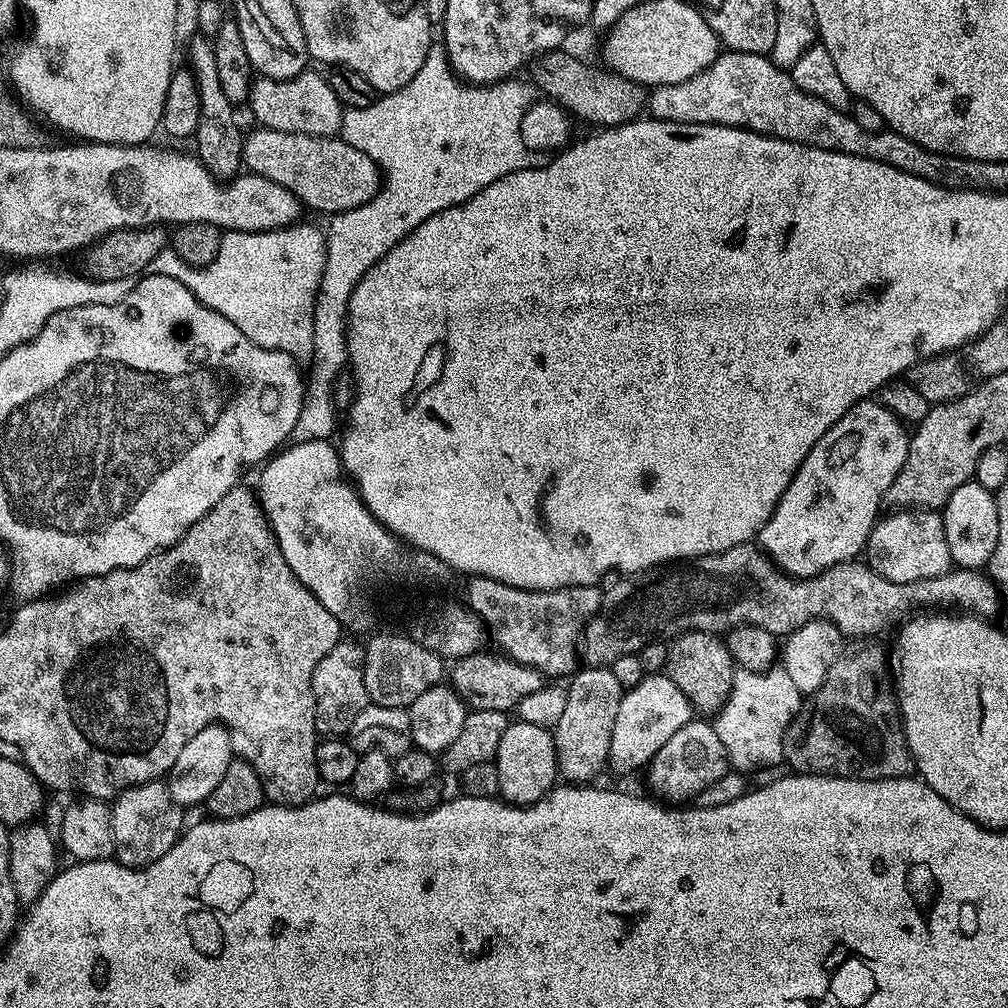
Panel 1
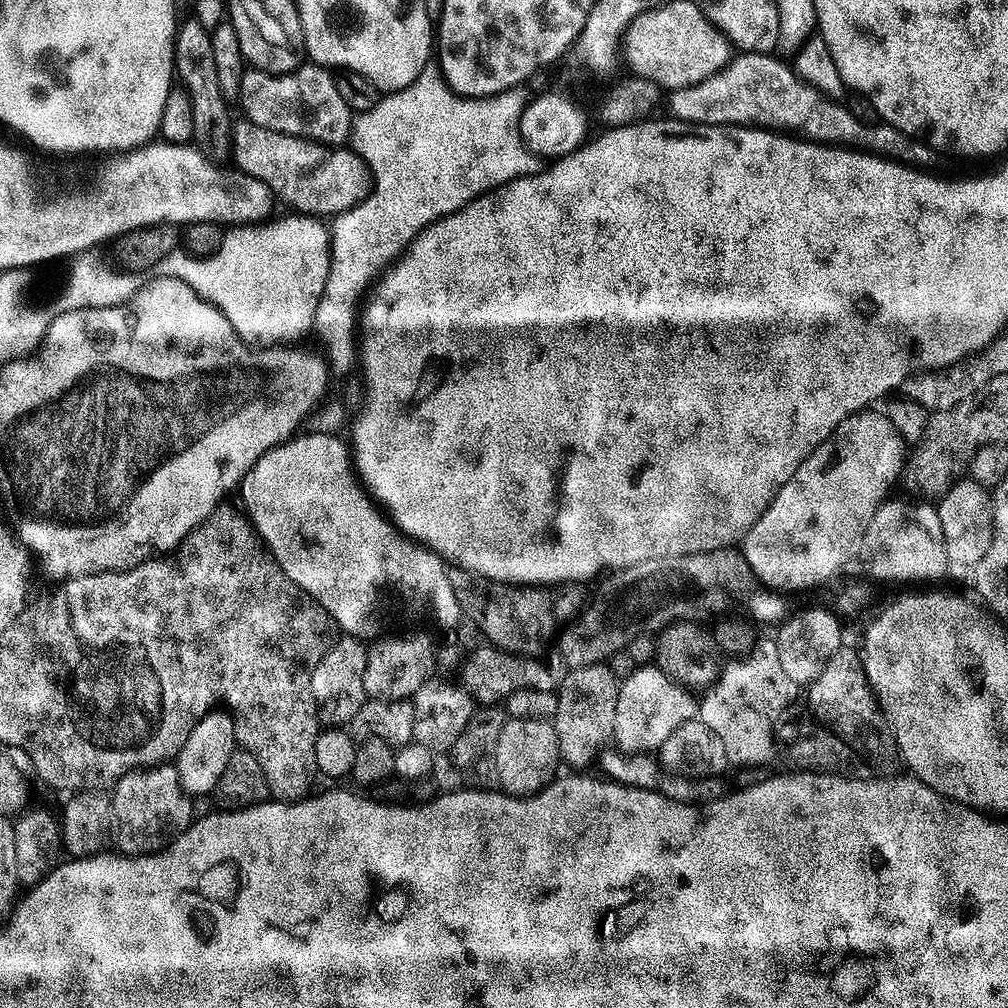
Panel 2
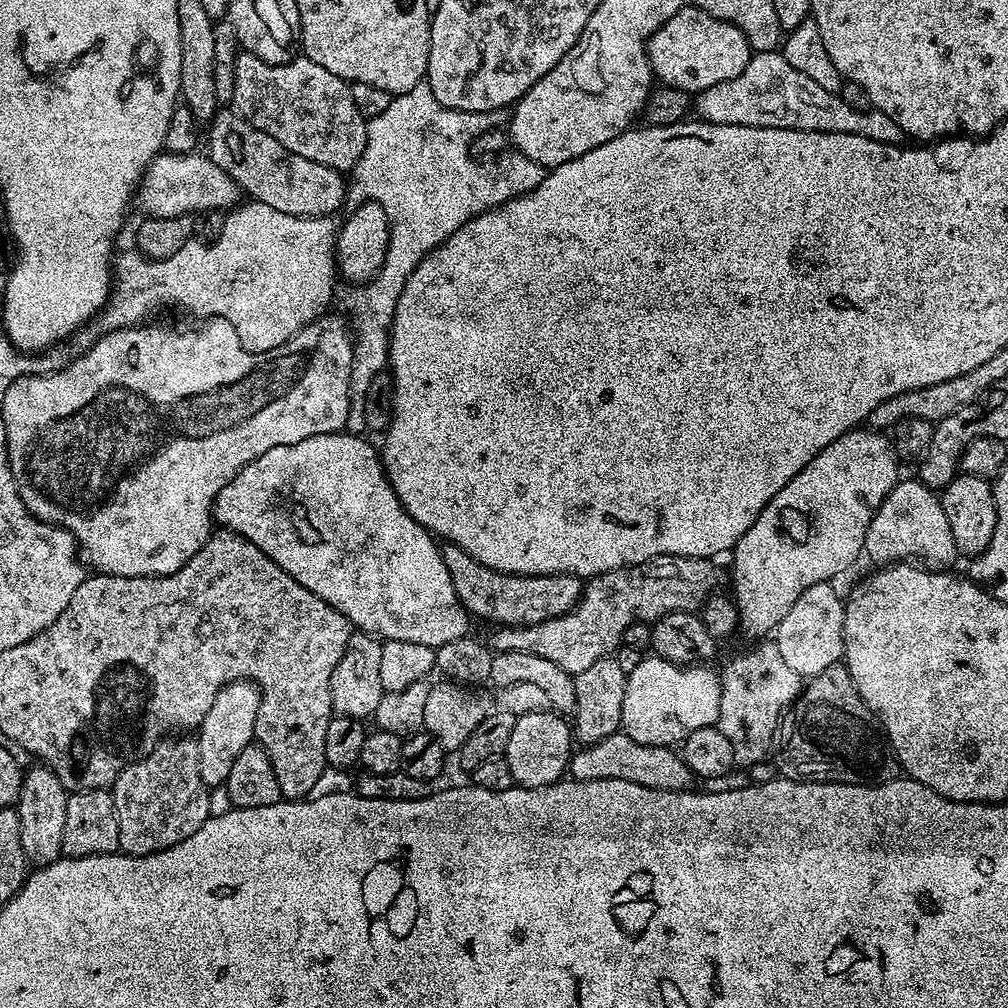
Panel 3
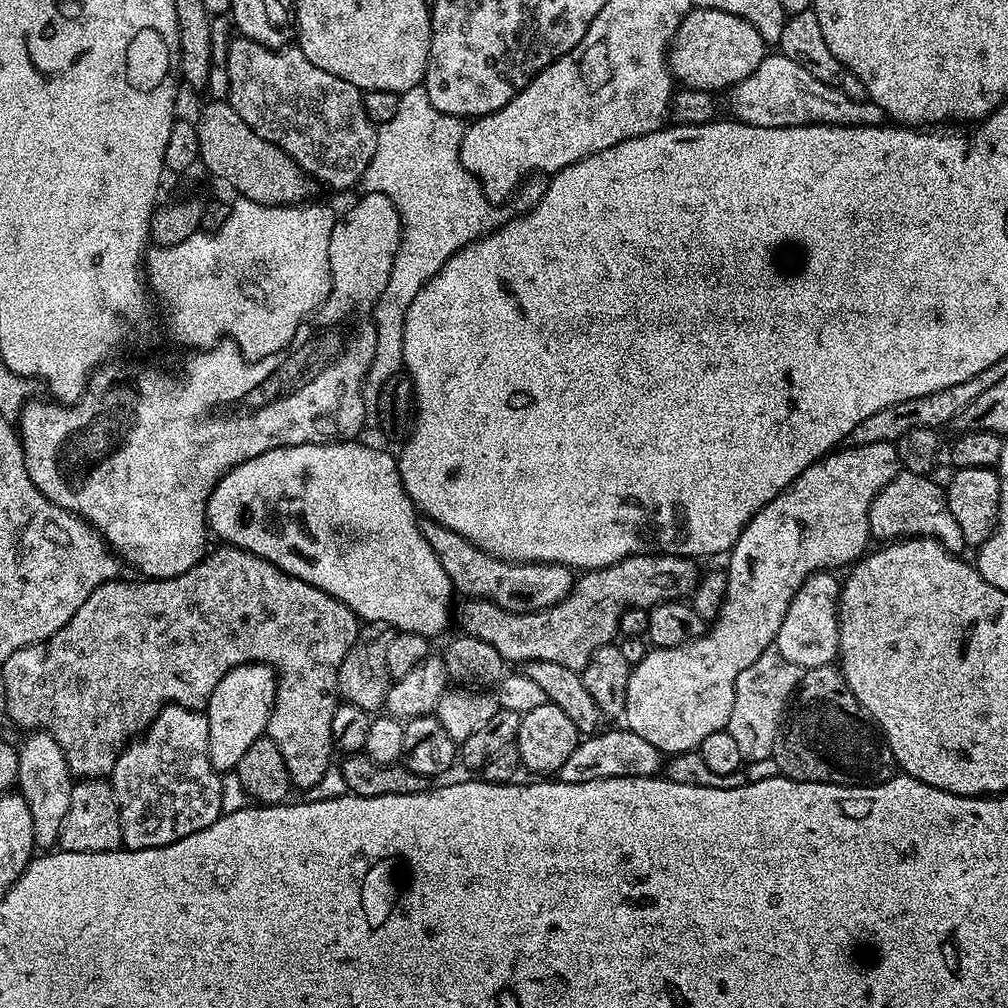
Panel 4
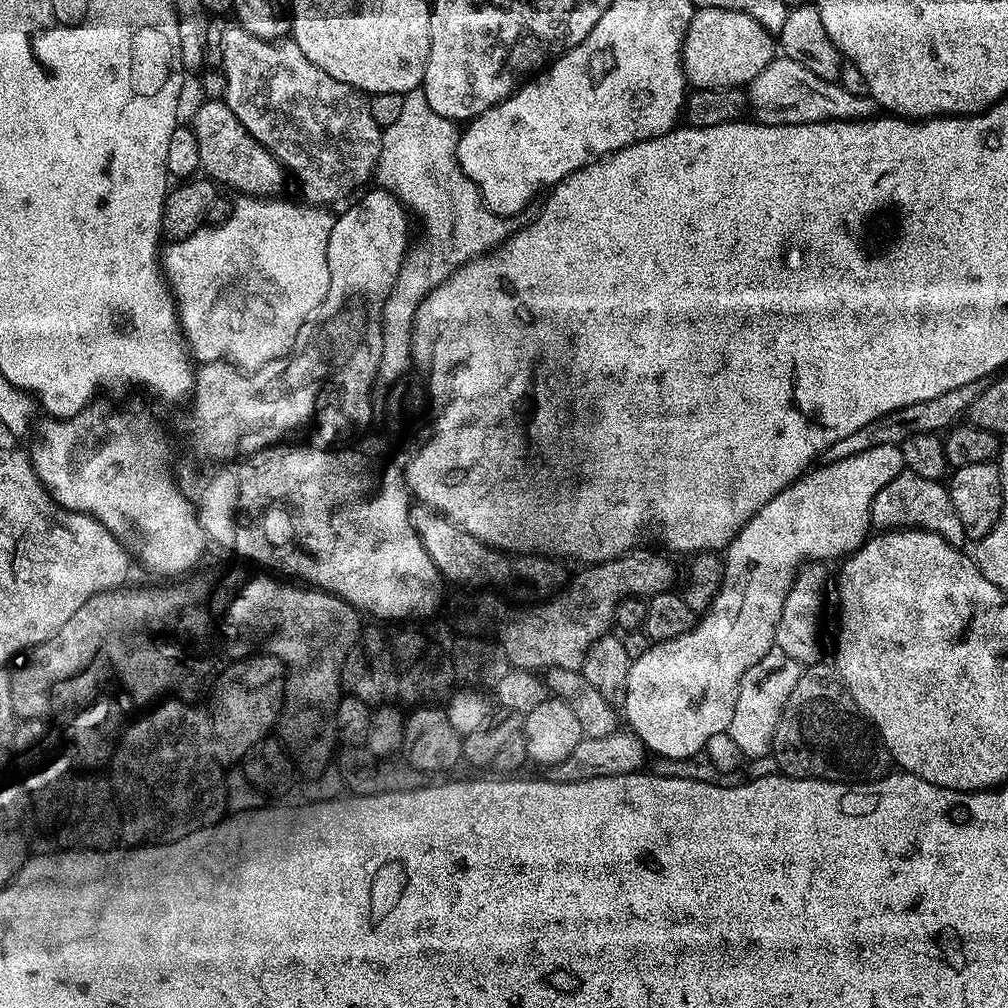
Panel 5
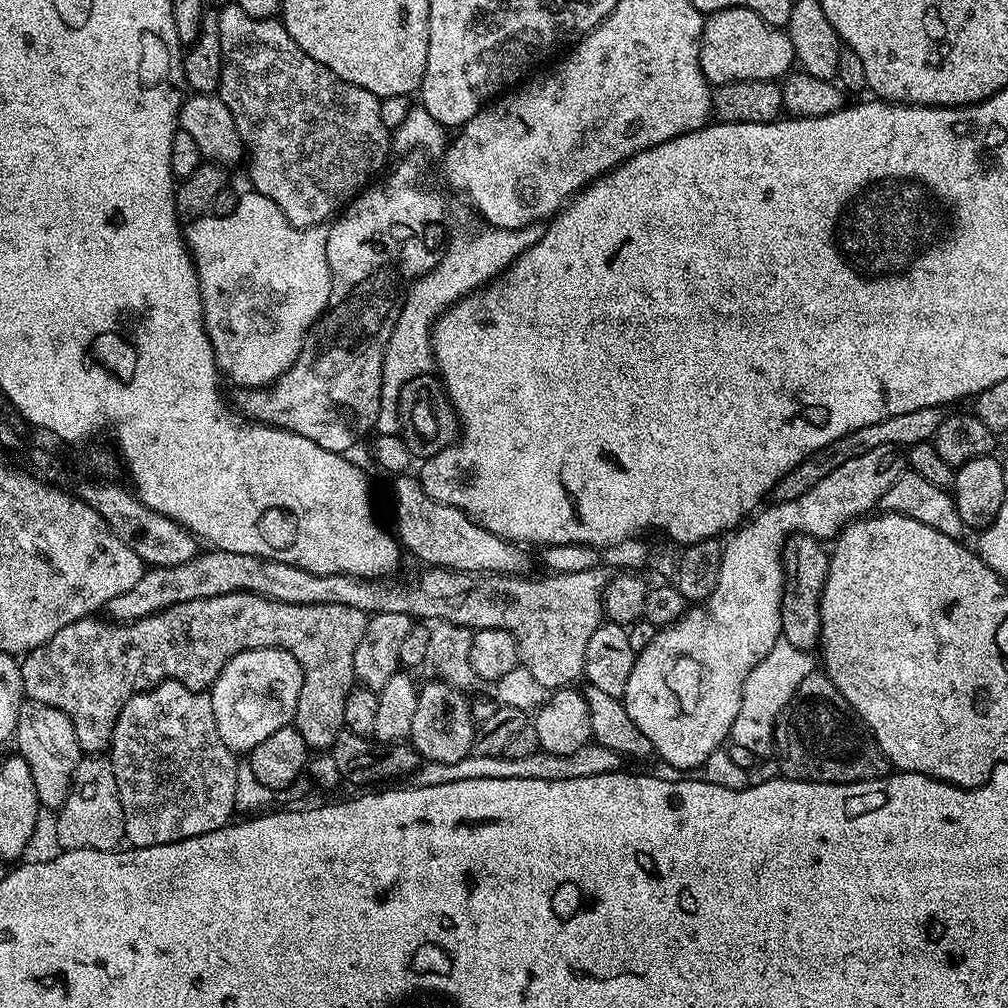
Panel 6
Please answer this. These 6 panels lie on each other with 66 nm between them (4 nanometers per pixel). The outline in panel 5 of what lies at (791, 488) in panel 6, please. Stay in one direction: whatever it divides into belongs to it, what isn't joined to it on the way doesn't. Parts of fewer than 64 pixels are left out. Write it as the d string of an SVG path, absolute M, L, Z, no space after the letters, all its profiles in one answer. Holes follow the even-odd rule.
M979 383L958 386L958 390L946 390L946 394L938 394L938 398L926 398L926 402L914 402L914 406L906 406L902 410L894 410L868 426L862 426L862 430L854 430L854 434L849 434L846 438L834 442L824 451L823 463L833 464L842 462L842 458L854 458L854 454L862 454L862 450L870 450L870 446L886 446L894 444L899 446L906 442L914 434L930 434L931 432L940 434L952 427L961 419L960 416L971 409L972 403L980 396L982 391Z

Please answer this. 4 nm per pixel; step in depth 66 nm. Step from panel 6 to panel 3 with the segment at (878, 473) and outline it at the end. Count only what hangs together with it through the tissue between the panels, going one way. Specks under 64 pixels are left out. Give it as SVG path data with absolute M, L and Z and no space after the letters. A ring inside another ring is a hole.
M861 426L852 429L851 432L842 434L842 438L830 442L830 446L826 446L826 450L822 450L822 454L815 456L793 480L786 482L786 486L782 486L782 490L778 490L778 494L774 494L774 498L770 498L770 502L762 510L762 514L758 514L754 526L750 526L750 530L746 530L746 534L742 534L742 538L736 543L735 549L730 556L730 559L732 559L732 588L736 591L734 603L740 612L739 631L741 633L745 632L748 636L756 636L752 638L767 637L764 635L767 632L769 635L780 625L784 612L796 601L798 594L802 594L802 590L806 590L815 584L826 584L835 581L834 578L839 572L846 571L856 559L861 559L864 551L866 530L870 526L870 518L874 518L874 514L878 510L880 503L886 498L886 494L890 494L892 487L898 483L896 464L898 465L898 457L896 449L892 447L891 439L883 431L869 430L867 427ZM655 654L645 655L640 664L627 673L620 719L625 734L639 744L676 746L687 740L690 734L694 734L694 730L713 727L720 713L720 678L717 669L699 668L698 665L699 663L693 662L685 666L664 660Z

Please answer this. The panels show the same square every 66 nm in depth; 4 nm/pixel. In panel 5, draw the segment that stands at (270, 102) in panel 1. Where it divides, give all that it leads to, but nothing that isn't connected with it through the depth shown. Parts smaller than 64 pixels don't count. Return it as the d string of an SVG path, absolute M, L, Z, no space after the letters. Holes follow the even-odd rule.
M239 26L225 27L222 34L222 71L226 78L226 90L224 91L224 103L230 106L230 110L234 110L234 114L238 118L238 122L242 122L242 126L246 126L248 133L252 135L264 149L276 159L289 173L292 172L301 180L300 192L305 196L307 203L312 206L332 206L335 200L347 201L355 188L363 189L367 180L373 179L376 171L376 163L380 157L380 134L382 129L378 126L378 122L374 122L374 114L370 114L370 106L368 105L369 97L365 93L360 92L357 88L346 86L346 82L338 82L338 78L330 78L330 74L326 74L326 70L318 70L318 66L314 66L314 62L310 62L310 58L306 58L306 54L302 54L302 50L296 45L295 40L291 38L279 38L272 40L263 40L254 34L250 34L246 29Z

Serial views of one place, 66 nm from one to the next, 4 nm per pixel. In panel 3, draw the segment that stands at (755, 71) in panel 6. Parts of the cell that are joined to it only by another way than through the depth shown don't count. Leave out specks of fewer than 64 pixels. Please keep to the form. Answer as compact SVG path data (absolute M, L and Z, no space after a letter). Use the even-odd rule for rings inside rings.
M691 6L680 8L678 14L667 20L648 40L648 61L653 77L661 85L689 94L738 78L753 55L746 34L742 34L738 26Z

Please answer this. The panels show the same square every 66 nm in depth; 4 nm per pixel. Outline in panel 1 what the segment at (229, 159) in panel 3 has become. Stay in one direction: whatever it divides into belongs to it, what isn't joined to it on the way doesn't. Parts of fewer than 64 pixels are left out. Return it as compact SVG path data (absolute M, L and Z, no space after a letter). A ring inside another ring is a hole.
M263 126L253 129L242 140L243 167L249 173L290 190L305 209L337 214L362 207L379 194L382 187L380 167L342 138L279 132Z

